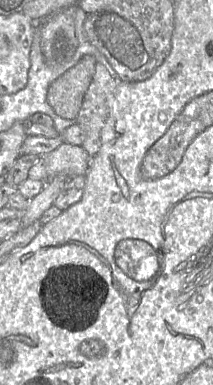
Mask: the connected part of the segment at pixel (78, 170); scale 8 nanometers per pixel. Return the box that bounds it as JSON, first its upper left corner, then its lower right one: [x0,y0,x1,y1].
[42,143,91,179]

